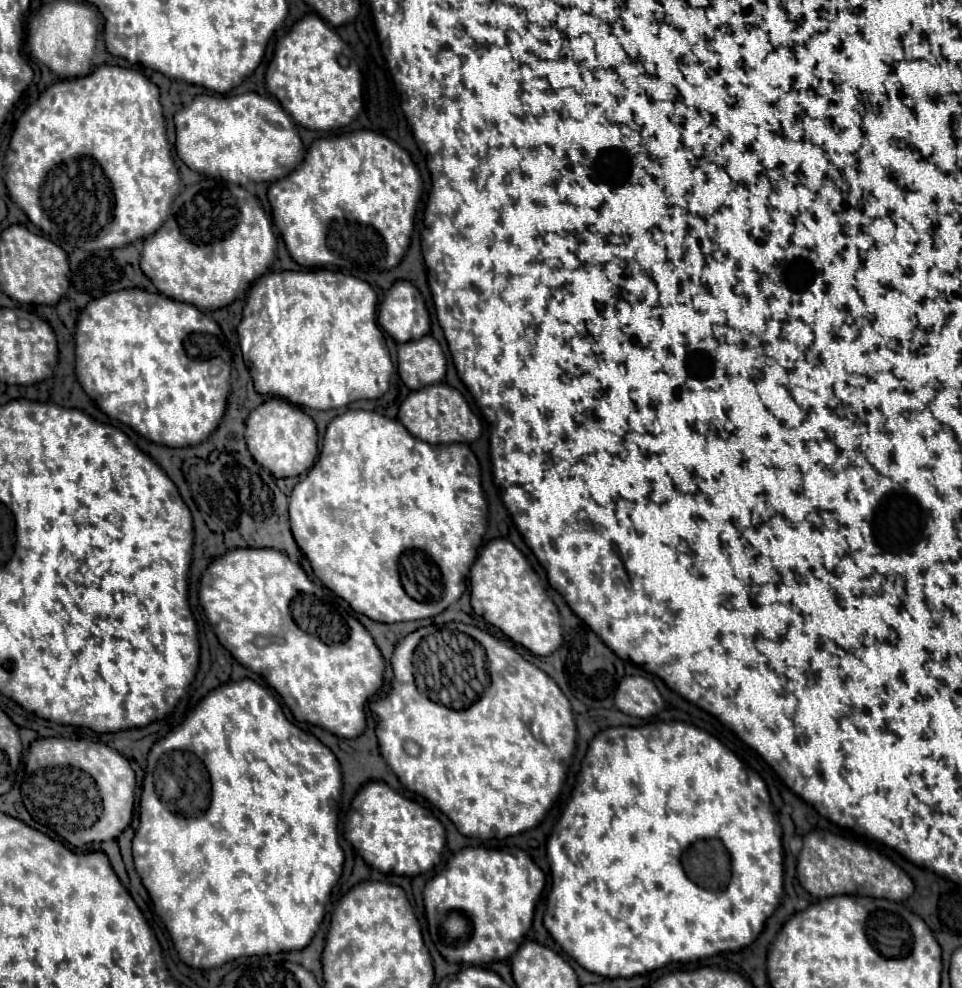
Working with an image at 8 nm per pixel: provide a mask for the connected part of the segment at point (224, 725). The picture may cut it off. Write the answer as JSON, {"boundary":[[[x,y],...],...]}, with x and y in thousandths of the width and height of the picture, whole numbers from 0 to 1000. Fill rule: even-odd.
{"boundary":[[[261,687],[236,691],[219,699],[182,740],[157,756],[144,811],[144,839],[138,847],[138,871],[140,882],[155,902],[161,924],[169,930],[190,975],[201,981],[221,981],[246,969],[311,963],[321,956],[338,928],[338,916],[342,912],[344,898],[350,894],[357,880],[357,861],[350,853],[350,823],[346,819],[354,805],[354,797],[354,778],[348,764],[330,746],[309,738],[294,724],[292,714],[280,701],[280,697]]]}

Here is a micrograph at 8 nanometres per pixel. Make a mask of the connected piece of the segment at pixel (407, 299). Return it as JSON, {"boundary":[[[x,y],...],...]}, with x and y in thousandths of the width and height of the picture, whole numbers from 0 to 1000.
{"boundary":[[[409,286],[409,290],[400,297],[400,303],[394,313],[394,329],[413,347],[423,347],[446,338],[446,316],[429,286]]]}

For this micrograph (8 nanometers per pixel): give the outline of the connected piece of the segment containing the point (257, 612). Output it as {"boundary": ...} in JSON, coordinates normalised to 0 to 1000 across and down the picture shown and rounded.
{"boundary":[[[242,556],[238,560],[234,560],[232,564],[223,566],[211,580],[209,584],[209,594],[207,594],[207,608],[213,616],[213,622],[226,643],[226,647],[230,649],[230,653],[253,673],[257,675],[259,679],[271,683],[280,695],[284,695],[292,707],[296,710],[296,714],[302,718],[305,726],[309,730],[317,730],[317,732],[323,732],[323,734],[330,734],[350,746],[359,746],[359,748],[367,748],[367,746],[373,746],[379,738],[379,712],[386,703],[390,703],[390,699],[398,693],[398,663],[396,659],[392,657],[388,645],[381,641],[381,637],[367,624],[367,618],[363,616],[363,612],[357,608],[357,606],[346,606],[344,602],[338,600],[338,596],[325,592],[321,588],[321,584],[317,582],[317,578],[313,576],[311,570],[305,570],[296,560],[292,558],[284,558],[284,556]]]}

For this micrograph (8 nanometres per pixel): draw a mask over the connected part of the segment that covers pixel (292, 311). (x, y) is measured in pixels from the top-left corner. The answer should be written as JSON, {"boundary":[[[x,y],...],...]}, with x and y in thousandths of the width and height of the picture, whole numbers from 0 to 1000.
{"boundary":[[[332,272],[332,274],[296,274],[296,276],[278,276],[273,278],[273,282],[269,282],[257,301],[257,307],[253,311],[253,323],[246,331],[246,339],[248,339],[248,349],[251,349],[251,357],[255,363],[255,369],[263,382],[265,388],[265,396],[271,400],[286,400],[292,404],[298,404],[305,410],[313,410],[313,412],[323,412],[323,414],[350,414],[350,412],[359,412],[367,406],[373,404],[394,404],[400,400],[400,396],[404,394],[404,382],[409,376],[409,367],[404,361],[404,355],[400,351],[400,343],[398,337],[394,335],[392,328],[392,308],[393,304],[388,297],[388,293],[384,290],[384,286],[369,282],[365,278],[357,278],[354,274],[342,274],[342,272]]]}

